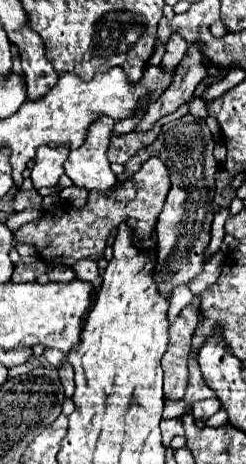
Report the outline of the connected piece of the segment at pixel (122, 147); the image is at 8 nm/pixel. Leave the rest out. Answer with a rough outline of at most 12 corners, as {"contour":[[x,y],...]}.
{"contour":[[129,132],[113,136],[109,162],[125,164],[139,148],[157,138],[151,134]]}

